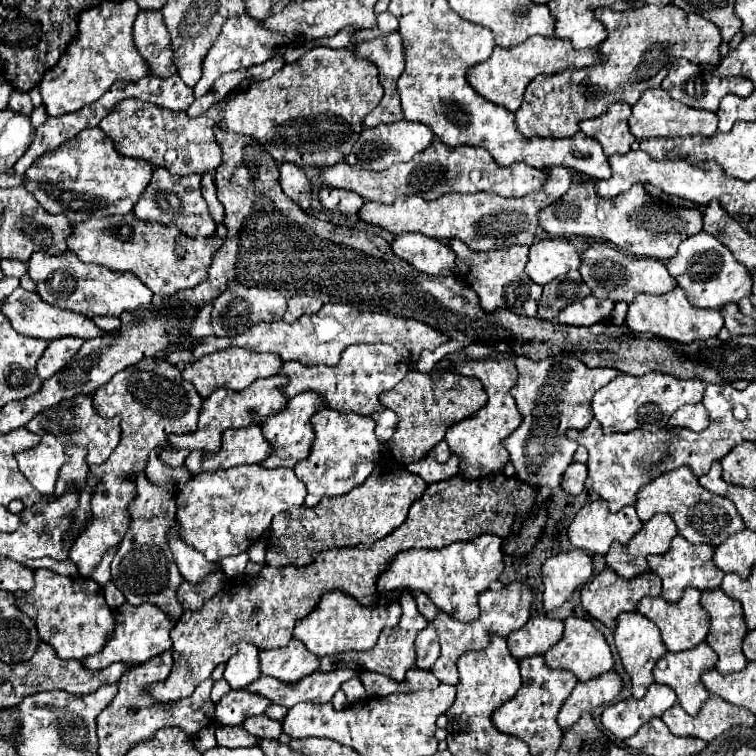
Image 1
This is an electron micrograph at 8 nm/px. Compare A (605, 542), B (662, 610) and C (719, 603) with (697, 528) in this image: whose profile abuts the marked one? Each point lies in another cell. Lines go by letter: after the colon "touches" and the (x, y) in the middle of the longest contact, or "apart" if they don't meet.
A: touches (637, 514)
B: apart
C: apart

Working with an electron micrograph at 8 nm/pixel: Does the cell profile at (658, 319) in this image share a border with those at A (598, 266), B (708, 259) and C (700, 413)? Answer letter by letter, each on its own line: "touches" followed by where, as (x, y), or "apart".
A: touches (652, 293)
B: touches (693, 303)
C: apart

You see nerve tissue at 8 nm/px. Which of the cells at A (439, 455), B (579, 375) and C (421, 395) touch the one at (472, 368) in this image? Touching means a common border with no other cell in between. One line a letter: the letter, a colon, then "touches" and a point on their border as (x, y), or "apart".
A: touches (448, 447)
B: touches (516, 408)
C: touches (479, 408)

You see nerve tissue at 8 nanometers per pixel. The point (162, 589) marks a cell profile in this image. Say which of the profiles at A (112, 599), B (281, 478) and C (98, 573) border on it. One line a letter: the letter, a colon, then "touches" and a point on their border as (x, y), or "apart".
A: touches (119, 590)
B: touches (176, 507)
C: touches (110, 565)

